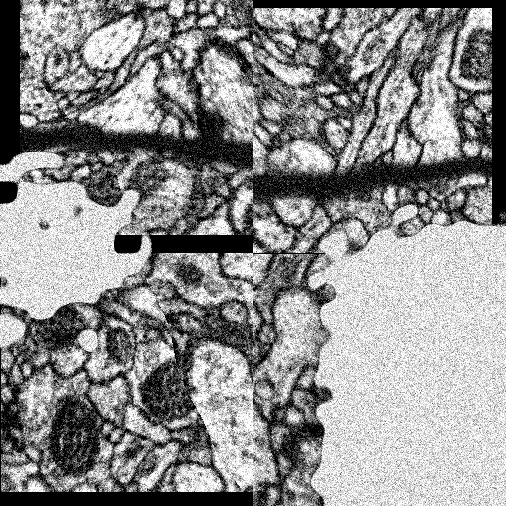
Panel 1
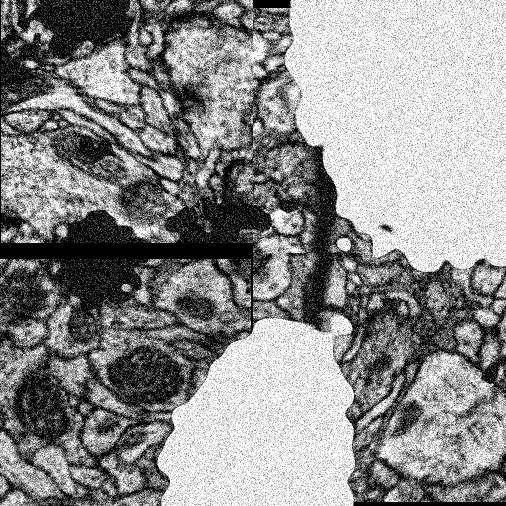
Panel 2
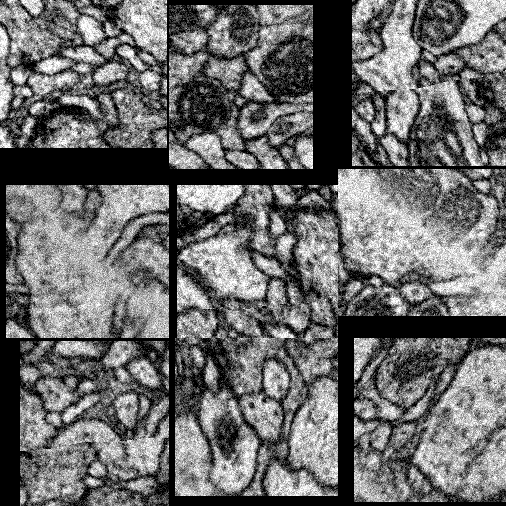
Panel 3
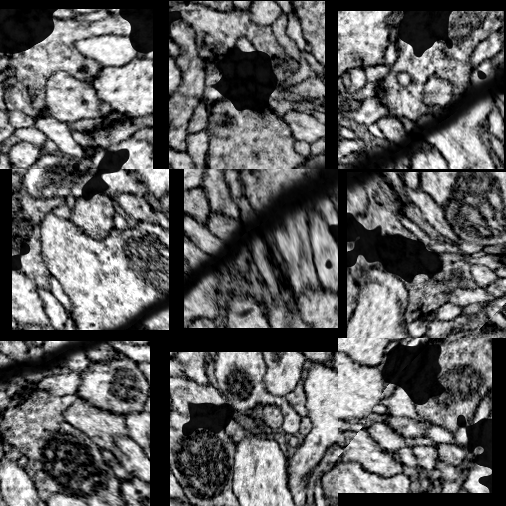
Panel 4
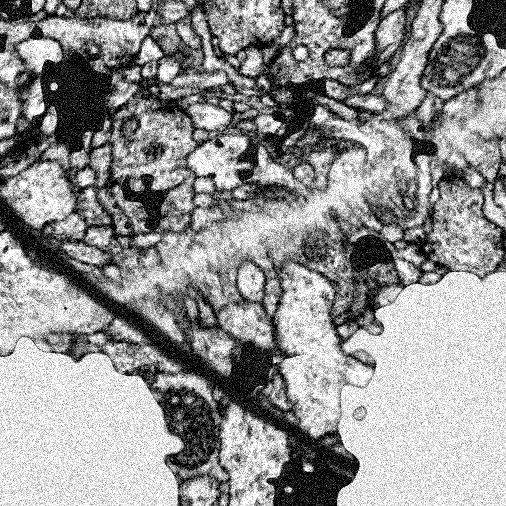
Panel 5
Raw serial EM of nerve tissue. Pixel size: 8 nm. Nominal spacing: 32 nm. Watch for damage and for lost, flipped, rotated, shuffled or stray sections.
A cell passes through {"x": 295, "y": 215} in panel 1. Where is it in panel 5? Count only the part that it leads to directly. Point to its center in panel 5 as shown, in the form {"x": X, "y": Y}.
{"x": 251, "y": 281}

